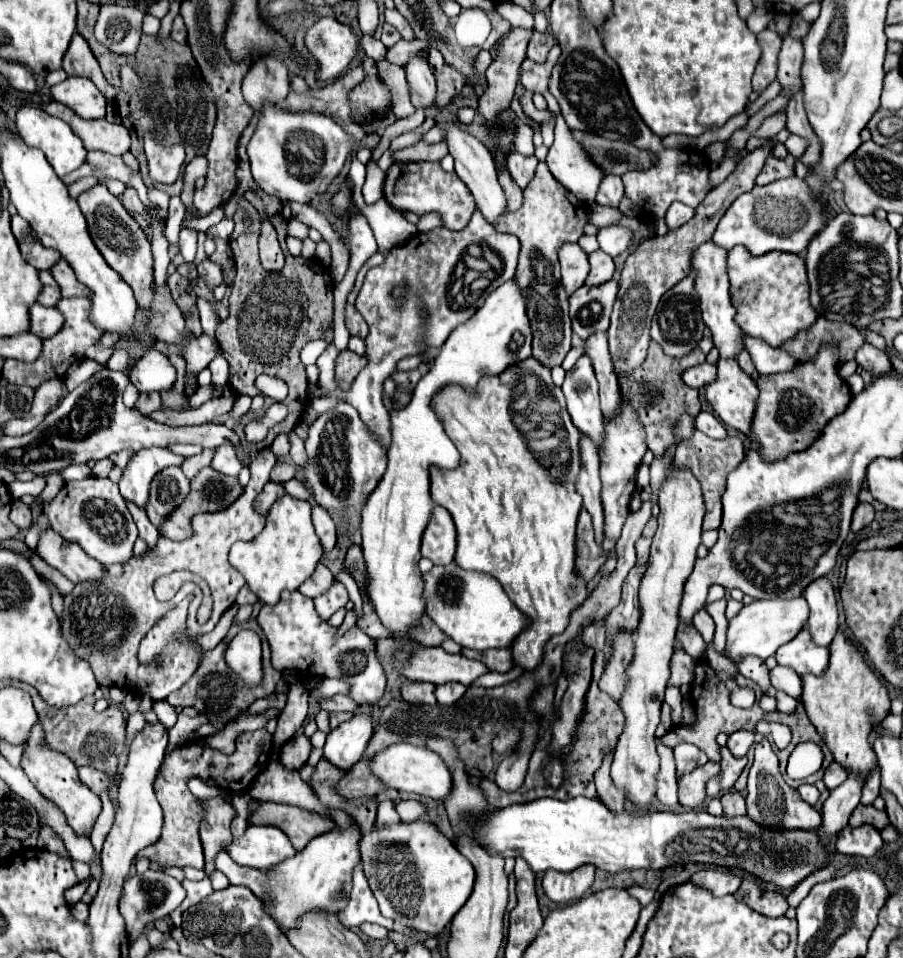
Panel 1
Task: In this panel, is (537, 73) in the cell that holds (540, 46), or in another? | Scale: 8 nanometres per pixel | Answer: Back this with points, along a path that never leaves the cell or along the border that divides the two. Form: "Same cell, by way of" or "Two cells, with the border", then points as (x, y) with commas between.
Two cells, with the border (527, 57), (536, 64), (546, 63), (550, 50), (556, 44)

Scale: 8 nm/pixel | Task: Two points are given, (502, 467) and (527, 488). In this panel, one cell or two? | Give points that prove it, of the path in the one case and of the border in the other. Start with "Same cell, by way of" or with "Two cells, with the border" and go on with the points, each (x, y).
Same cell, by way of (512, 490)

